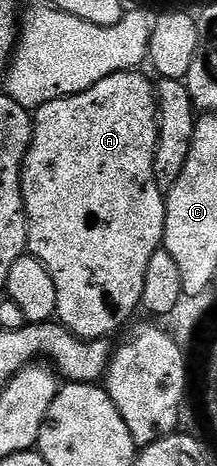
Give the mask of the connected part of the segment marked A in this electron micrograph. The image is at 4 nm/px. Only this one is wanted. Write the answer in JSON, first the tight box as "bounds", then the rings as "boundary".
{"bounds":[23,70,166,339],"boundary":[[[138,70],[122,71],[105,77],[105,81],[97,81],[89,89],[76,95],[70,95],[57,101],[49,101],[34,112],[31,129],[31,144],[25,153],[23,162],[23,204],[27,207],[27,251],[45,269],[49,269],[49,277],[53,277],[53,285],[57,285],[58,322],[68,327],[79,339],[101,339],[123,327],[127,318],[136,310],[140,310],[145,293],[145,269],[153,257],[163,247],[165,233],[166,198],[165,192],[157,185],[157,177],[153,177],[153,157],[159,140],[159,104],[155,98],[156,84],[150,83]]]}

